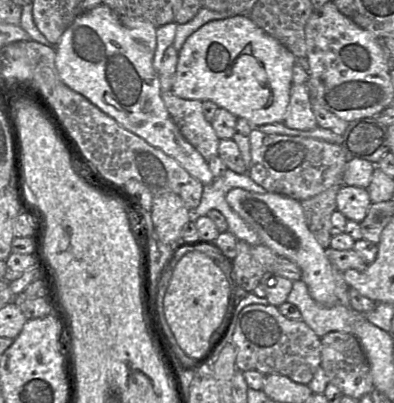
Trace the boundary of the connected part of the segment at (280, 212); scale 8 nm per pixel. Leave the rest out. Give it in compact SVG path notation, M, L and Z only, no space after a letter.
M242 188L231 189L226 195L226 200L258 235L262 244L299 266L300 279L307 285L310 296L318 304L325 307L340 304L335 291L333 268L327 257L327 249L325 250L317 242L309 230L300 201L273 192L259 194Z

